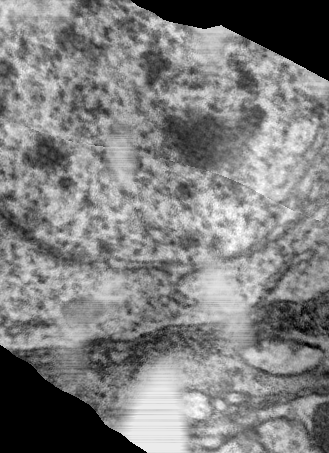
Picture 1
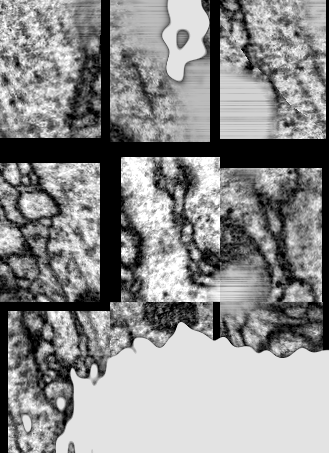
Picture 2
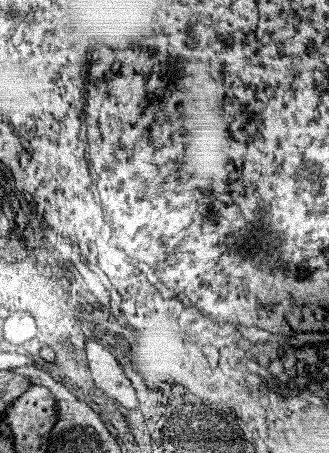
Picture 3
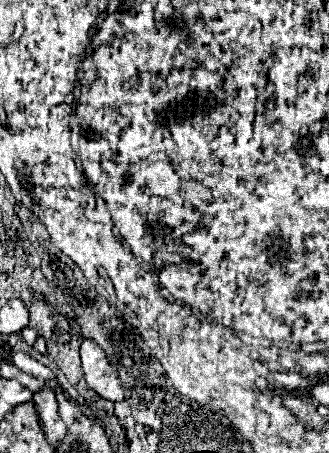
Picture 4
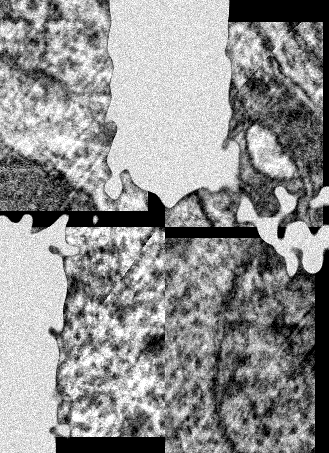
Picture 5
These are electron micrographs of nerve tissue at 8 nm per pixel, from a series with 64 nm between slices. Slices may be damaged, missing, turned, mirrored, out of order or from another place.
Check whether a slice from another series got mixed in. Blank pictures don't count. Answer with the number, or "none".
2

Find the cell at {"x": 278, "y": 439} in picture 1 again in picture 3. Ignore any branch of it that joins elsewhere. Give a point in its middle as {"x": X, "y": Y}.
{"x": 32, "y": 415}

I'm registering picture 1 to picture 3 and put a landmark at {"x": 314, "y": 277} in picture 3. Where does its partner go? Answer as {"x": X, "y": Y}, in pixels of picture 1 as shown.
{"x": 265, "y": 109}

